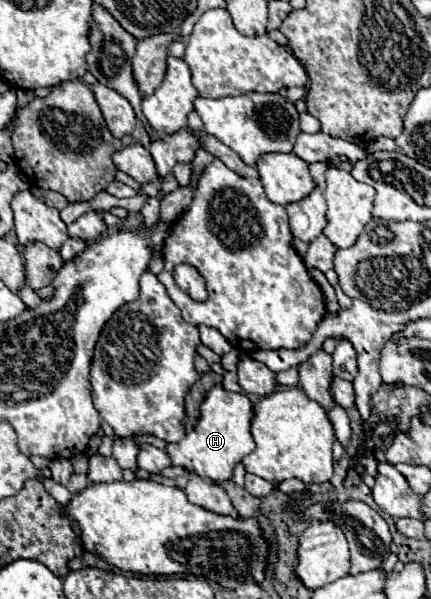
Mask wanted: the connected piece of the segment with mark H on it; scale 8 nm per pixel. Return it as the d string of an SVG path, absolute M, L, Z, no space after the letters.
M215 386L205 402L201 404L201 418L197 426L187 432L187 436L167 446L167 454L171 456L173 466L183 466L189 472L199 474L201 478L211 478L215 482L229 480L233 476L233 468L247 454L255 450L255 442L251 436L251 420L255 416L255 404L243 392L229 392L223 386Z

